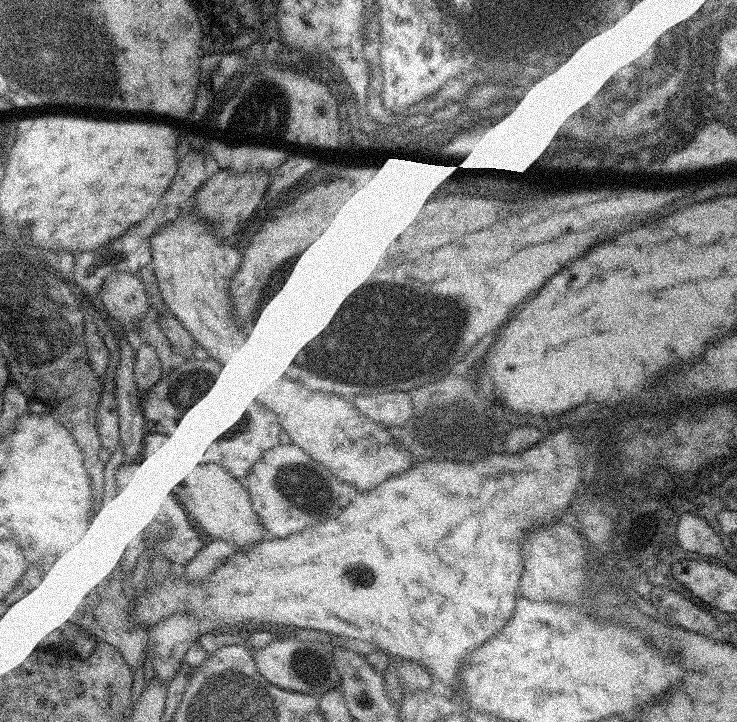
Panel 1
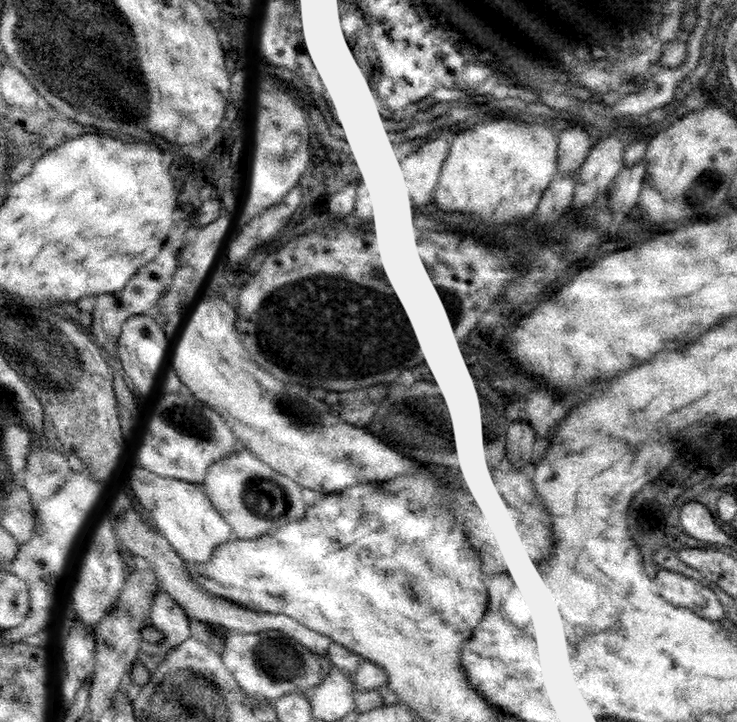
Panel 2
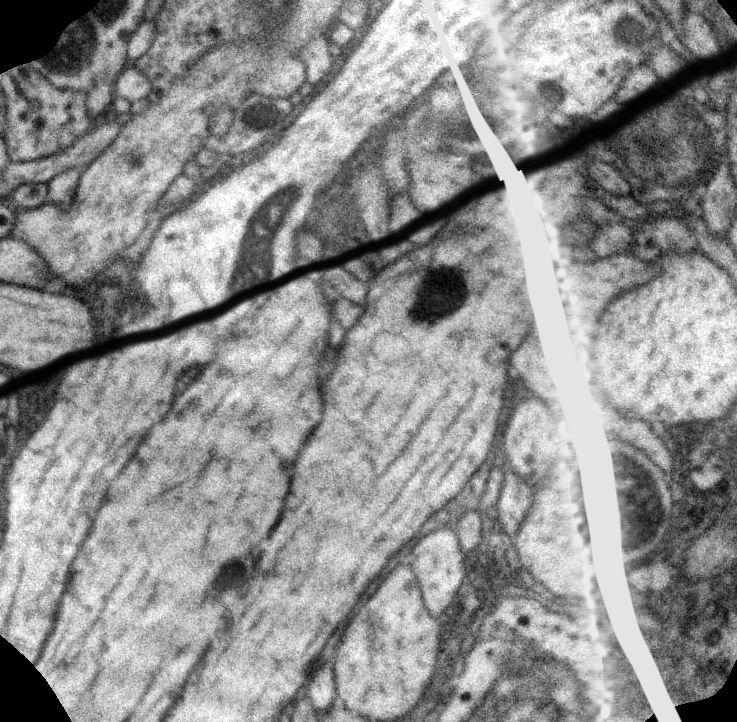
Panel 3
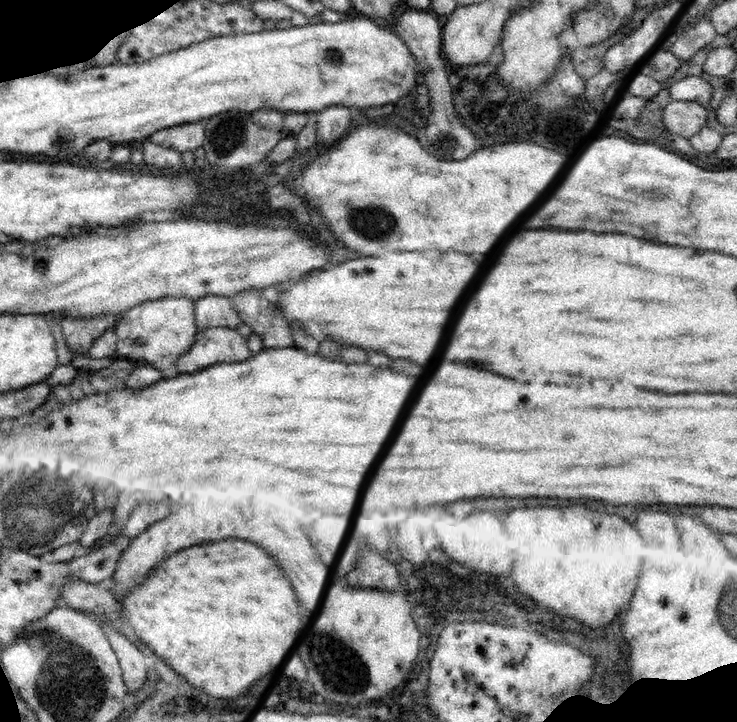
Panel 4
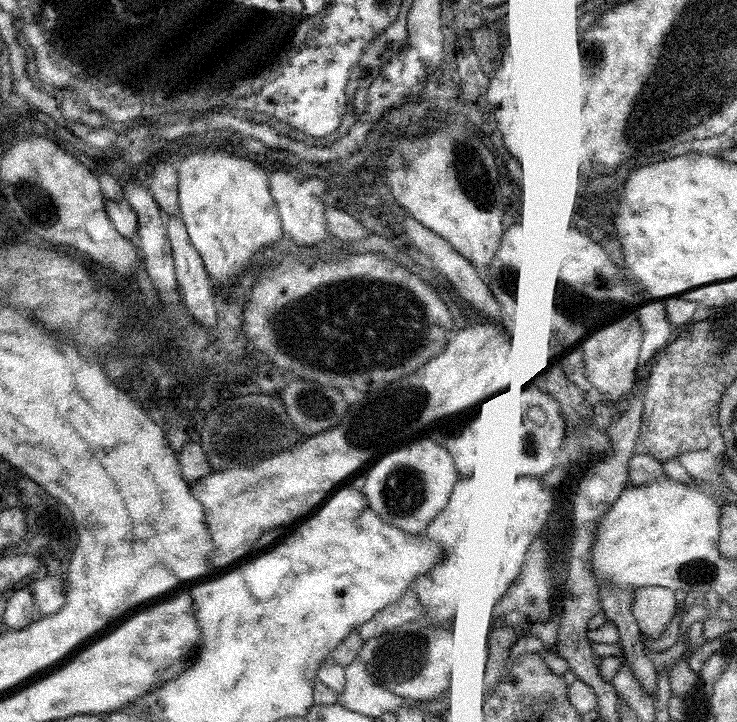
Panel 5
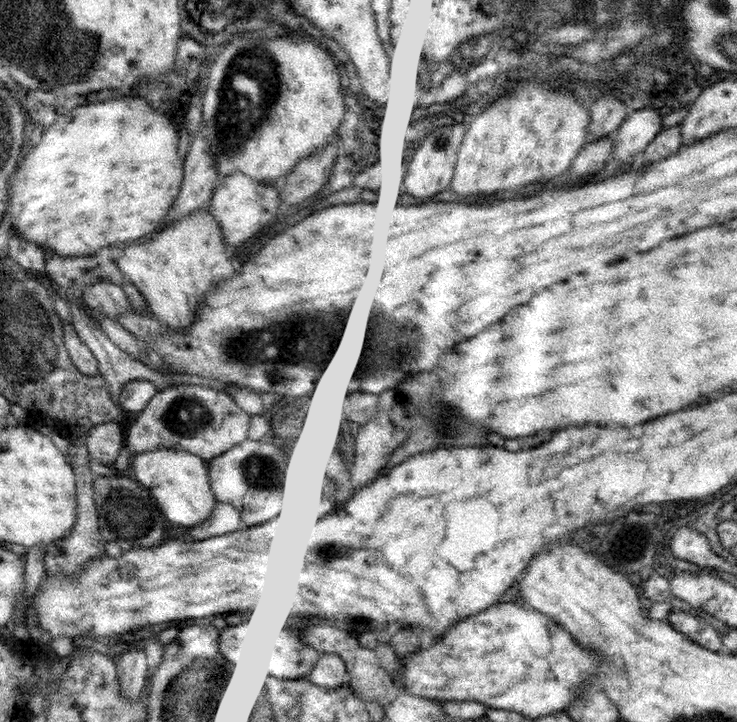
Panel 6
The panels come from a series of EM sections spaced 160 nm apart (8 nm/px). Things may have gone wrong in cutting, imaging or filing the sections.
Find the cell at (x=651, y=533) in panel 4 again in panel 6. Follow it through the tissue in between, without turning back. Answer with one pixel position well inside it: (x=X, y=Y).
(x=593, y=155)

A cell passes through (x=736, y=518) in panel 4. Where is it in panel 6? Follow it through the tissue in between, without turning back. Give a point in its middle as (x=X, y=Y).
(x=668, y=142)

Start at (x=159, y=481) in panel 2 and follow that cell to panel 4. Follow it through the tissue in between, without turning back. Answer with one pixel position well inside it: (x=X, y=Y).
(x=159, y=332)

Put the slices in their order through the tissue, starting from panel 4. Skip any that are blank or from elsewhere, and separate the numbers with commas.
4, 3, 6, 1, 2, 5

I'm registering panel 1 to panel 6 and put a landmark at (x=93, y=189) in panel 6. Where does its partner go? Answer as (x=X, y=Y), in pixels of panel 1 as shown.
(x=106, y=163)

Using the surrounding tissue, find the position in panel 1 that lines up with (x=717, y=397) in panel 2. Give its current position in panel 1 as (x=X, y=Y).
(x=718, y=397)

